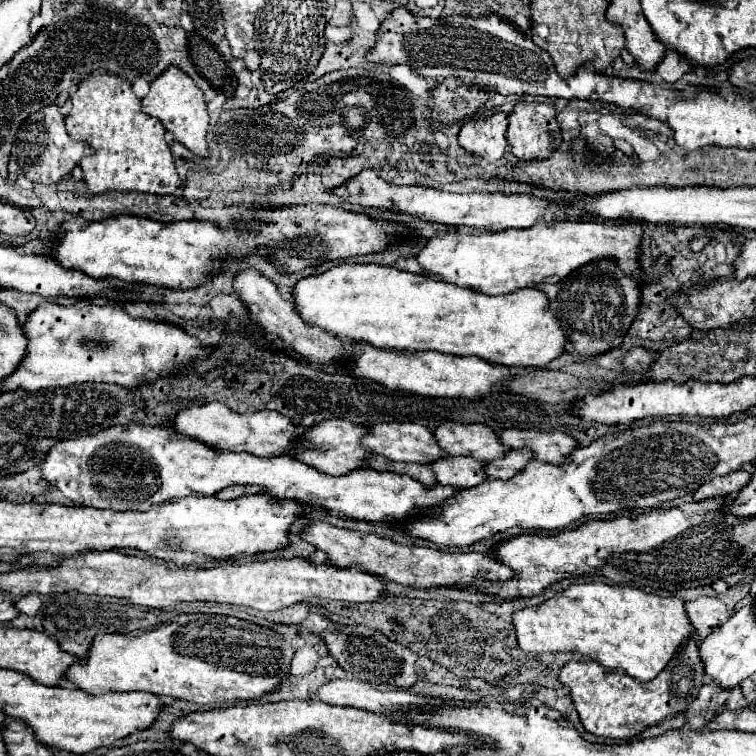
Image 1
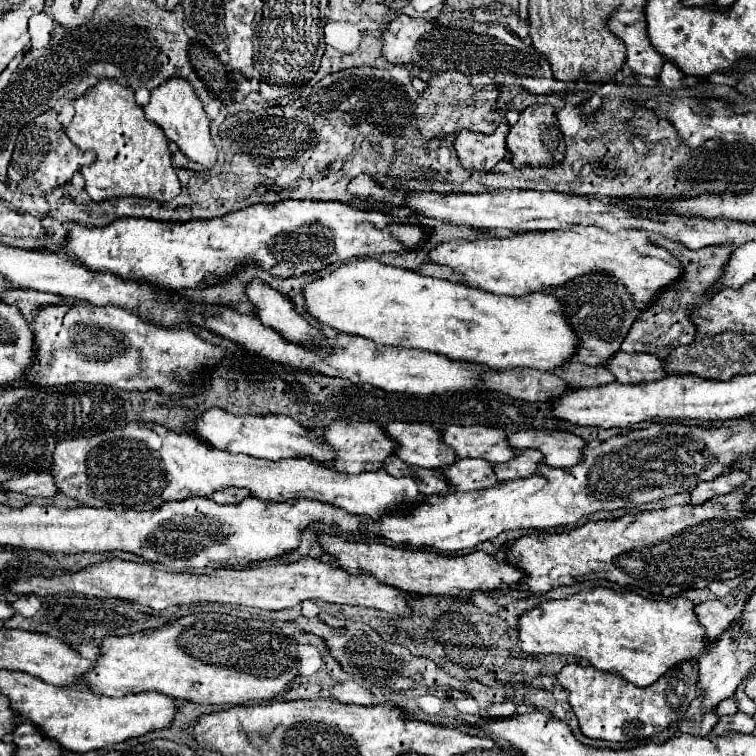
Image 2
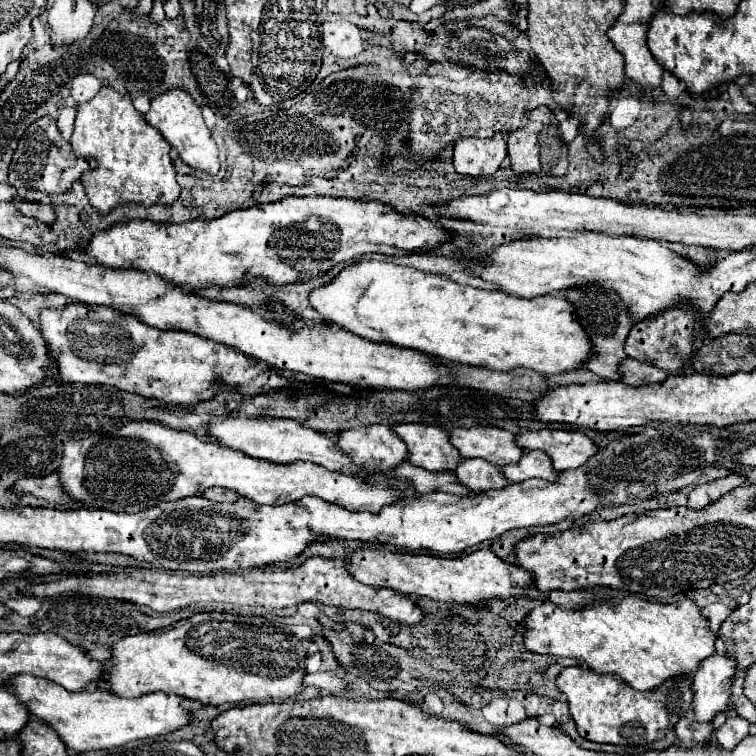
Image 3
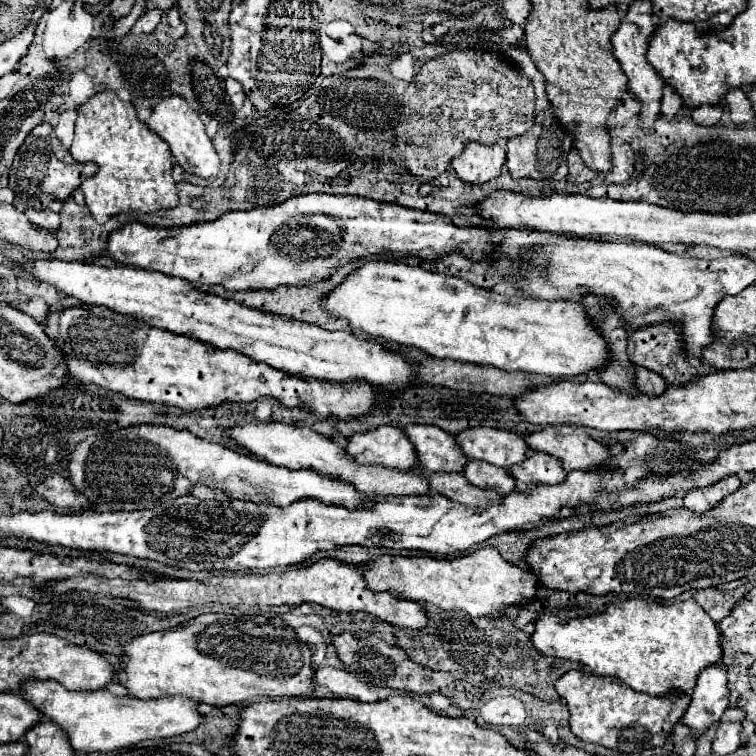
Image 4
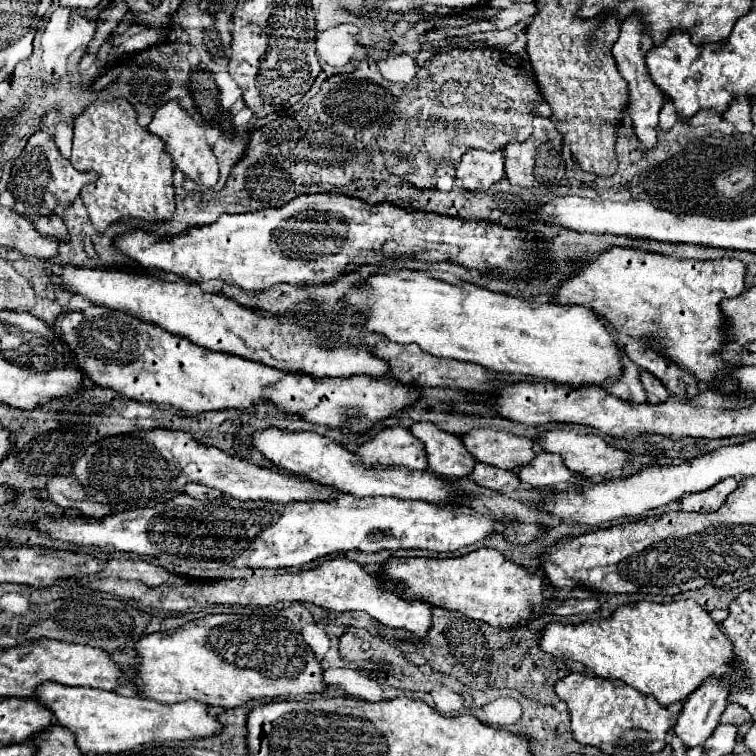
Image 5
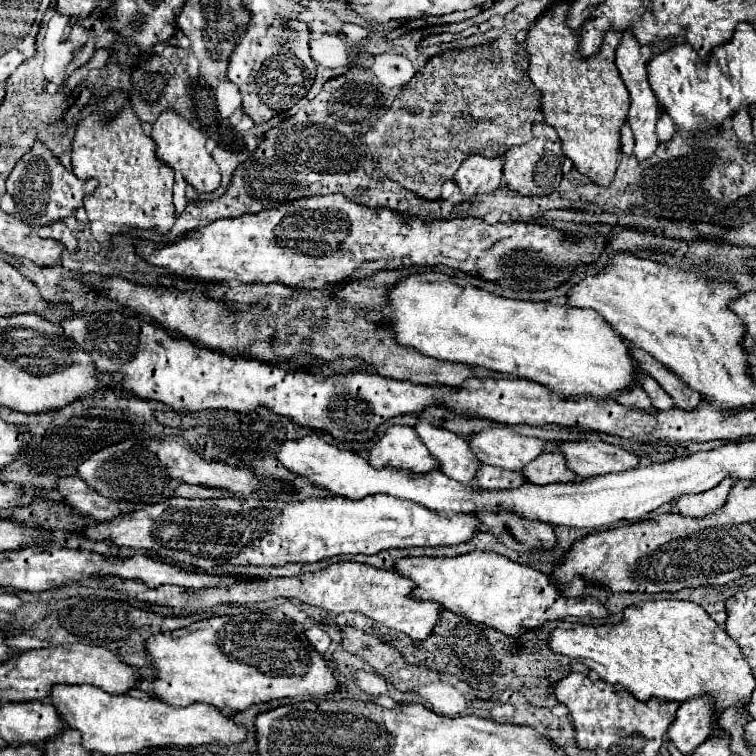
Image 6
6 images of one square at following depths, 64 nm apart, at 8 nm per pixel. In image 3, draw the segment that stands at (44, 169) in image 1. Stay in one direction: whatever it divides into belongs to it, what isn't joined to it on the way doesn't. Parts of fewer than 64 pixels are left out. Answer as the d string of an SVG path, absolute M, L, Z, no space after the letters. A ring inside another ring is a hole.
M48 116L36 120L26 134L22 136L14 158L12 158L12 168L8 172L8 184L14 186L16 190L38 190L42 194L64 194L72 188L74 180L78 180L84 172L94 170L96 160L84 158L78 160L70 148L70 144L62 138L62 134L56 128L56 122Z

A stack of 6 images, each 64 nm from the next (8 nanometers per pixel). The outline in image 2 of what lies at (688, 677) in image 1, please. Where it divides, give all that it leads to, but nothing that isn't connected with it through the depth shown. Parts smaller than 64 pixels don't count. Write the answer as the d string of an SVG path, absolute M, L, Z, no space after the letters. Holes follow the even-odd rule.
M694 662L668 670L656 684L648 688L636 688L614 672L600 672L592 666L566 664L558 674L558 684L570 692L568 702L580 722L582 734L610 742L638 742L662 732L672 722L678 722L688 710L690 702L698 696Z

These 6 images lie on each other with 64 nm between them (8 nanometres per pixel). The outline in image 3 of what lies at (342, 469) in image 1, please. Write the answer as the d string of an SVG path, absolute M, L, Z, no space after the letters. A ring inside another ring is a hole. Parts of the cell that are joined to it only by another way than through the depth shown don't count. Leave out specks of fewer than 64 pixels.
M386 424L350 428L338 434L340 450L368 474L388 474L408 460L404 440Z

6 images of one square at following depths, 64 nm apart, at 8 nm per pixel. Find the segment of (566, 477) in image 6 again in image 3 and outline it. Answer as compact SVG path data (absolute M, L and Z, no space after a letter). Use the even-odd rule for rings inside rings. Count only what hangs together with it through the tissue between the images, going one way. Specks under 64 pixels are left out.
M542 450L526 452L520 458L520 462L504 466L502 472L504 472L506 480L510 480L512 484L524 482L524 480L530 480L530 478L540 478L540 480L546 480L546 482L558 480L558 470L552 468L550 456L544 454Z

